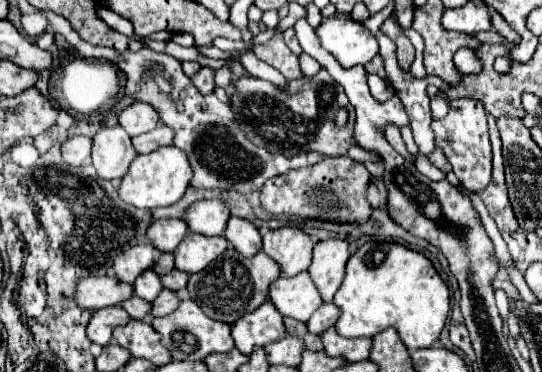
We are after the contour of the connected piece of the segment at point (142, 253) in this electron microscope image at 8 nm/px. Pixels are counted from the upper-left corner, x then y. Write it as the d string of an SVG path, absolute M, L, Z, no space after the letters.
M152 243L132 247L114 259L116 277L124 283L132 283L140 273L144 273L146 269L152 269L152 265L156 265L160 255L162 253Z

